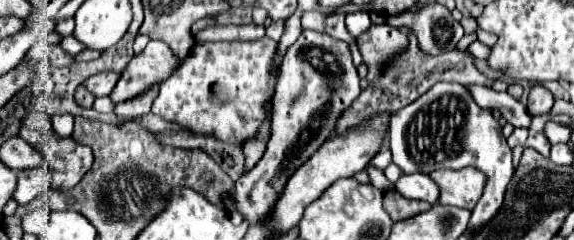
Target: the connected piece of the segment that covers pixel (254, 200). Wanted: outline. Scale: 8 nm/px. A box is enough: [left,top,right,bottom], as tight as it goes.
[235,30,359,224]

